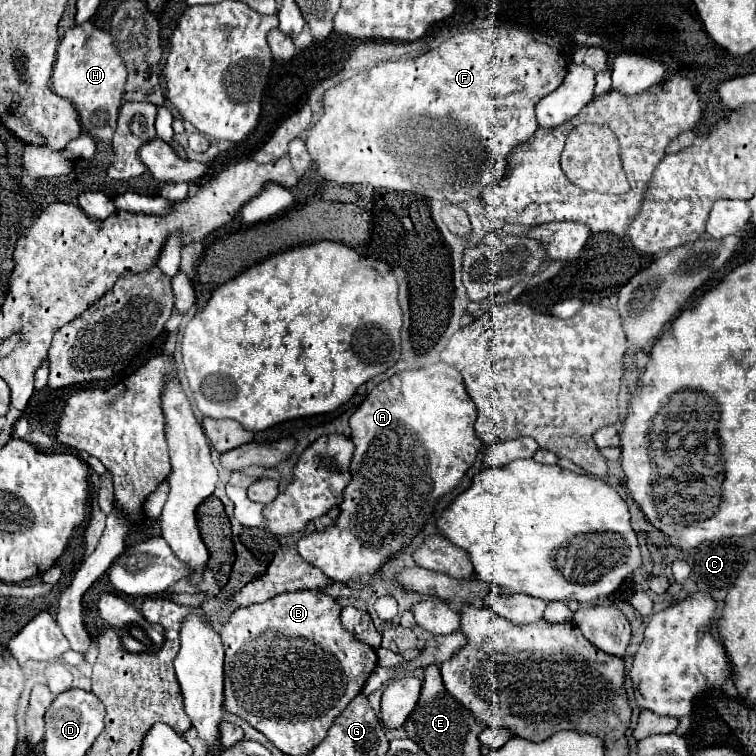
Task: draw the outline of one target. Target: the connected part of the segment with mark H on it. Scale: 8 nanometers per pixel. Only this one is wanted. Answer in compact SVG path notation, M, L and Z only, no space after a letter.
M83 23L65 33L57 49L57 61L53 65L51 75L51 89L59 97L73 103L75 111L79 113L83 131L89 133L95 141L101 141L103 145L111 145L125 81L125 61L117 53L113 39L107 31L97 29L93 23Z

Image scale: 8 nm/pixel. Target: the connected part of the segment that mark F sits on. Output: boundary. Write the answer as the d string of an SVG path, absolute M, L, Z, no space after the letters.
M497 29L497 31L467 31L467 33L459 33L453 39L441 43L439 47L415 57L415 59L403 59L403 61L389 61L389 63L381 63L375 65L373 69L353 75L345 81L341 81L339 85L331 87L325 91L325 113L321 115L321 119L309 129L307 133L307 149L309 155L313 159L313 163L317 165L317 171L321 173L321 177L325 177L327 181L335 183L335 185L371 185L375 189L395 189L395 191L407 191L407 193L421 193L429 199L439 199L445 203L453 203L447 205L441 213L443 223L447 225L447 229L459 237L469 237L471 235L471 223L467 213L457 205L457 203L471 203L471 201L481 201L481 193L485 189L485 185L491 185L495 181L499 181L505 175L505 165L507 165L507 155L521 145L521 141L527 141L535 131L537 131L537 119L535 119L535 105L537 101L541 101L541 97L553 93L561 81L565 79L567 73L567 61L563 59L563 55L545 43L539 43L533 39L533 35L523 33L523 31L515 31L515 29Z

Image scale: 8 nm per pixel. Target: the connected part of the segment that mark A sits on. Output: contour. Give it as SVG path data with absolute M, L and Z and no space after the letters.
M447 363L403 371L379 383L349 419L355 451L349 467L351 481L345 487L339 517L333 527L303 535L297 541L299 555L313 567L319 567L327 577L341 583L381 573L387 561L411 545L433 515L435 503L445 493L453 491L467 469L477 461L483 441L475 433L475 417L477 409L465 391L459 371Z

